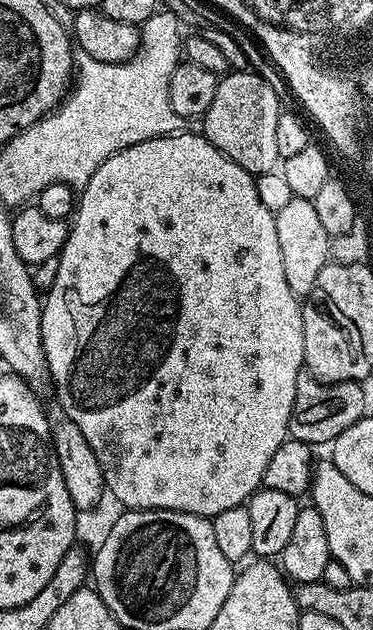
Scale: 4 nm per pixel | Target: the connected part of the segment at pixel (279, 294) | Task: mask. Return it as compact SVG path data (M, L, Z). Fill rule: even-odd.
M173 133L170 137L154 137L145 143L137 143L117 151L89 179L89 183L81 190L77 197L77 208L73 214L67 230L67 242L63 244L54 266L55 278L51 281L51 290L45 293L41 304L43 314L41 315L41 339L43 340L43 350L47 356L47 371L50 380L59 388L61 408L66 411L67 416L81 427L81 435L89 439L89 447L98 455L101 463L103 478L108 490L120 499L126 510L150 510L150 509L172 509L175 512L189 512L193 515L213 518L221 515L221 511L229 511L229 507L246 505L247 500L259 490L263 483L265 467L269 464L269 459L273 459L273 454L277 452L277 447L288 440L289 419L293 411L293 395L297 391L297 379L299 374L304 372L303 352L305 351L305 335L303 334L303 307L300 298L295 296L293 291L289 291L289 283L285 283L285 263L281 263L281 247L277 244L277 223L275 215L261 203L261 195L257 195L255 186L256 178L249 171L245 171L233 159L229 159L213 143L209 143L206 137L199 133Z

